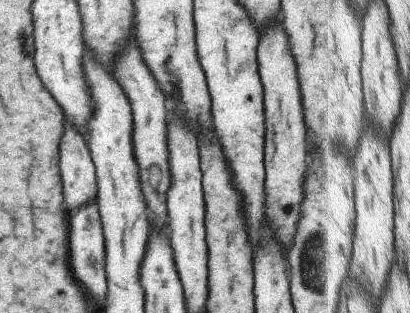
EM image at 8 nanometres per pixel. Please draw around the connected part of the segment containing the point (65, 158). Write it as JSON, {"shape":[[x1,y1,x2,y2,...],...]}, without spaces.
{"shape":[[67,121,59,137,59,175,63,181,63,197,69,209,81,207,83,201,97,199,97,183,93,175,93,163,83,137]]}

